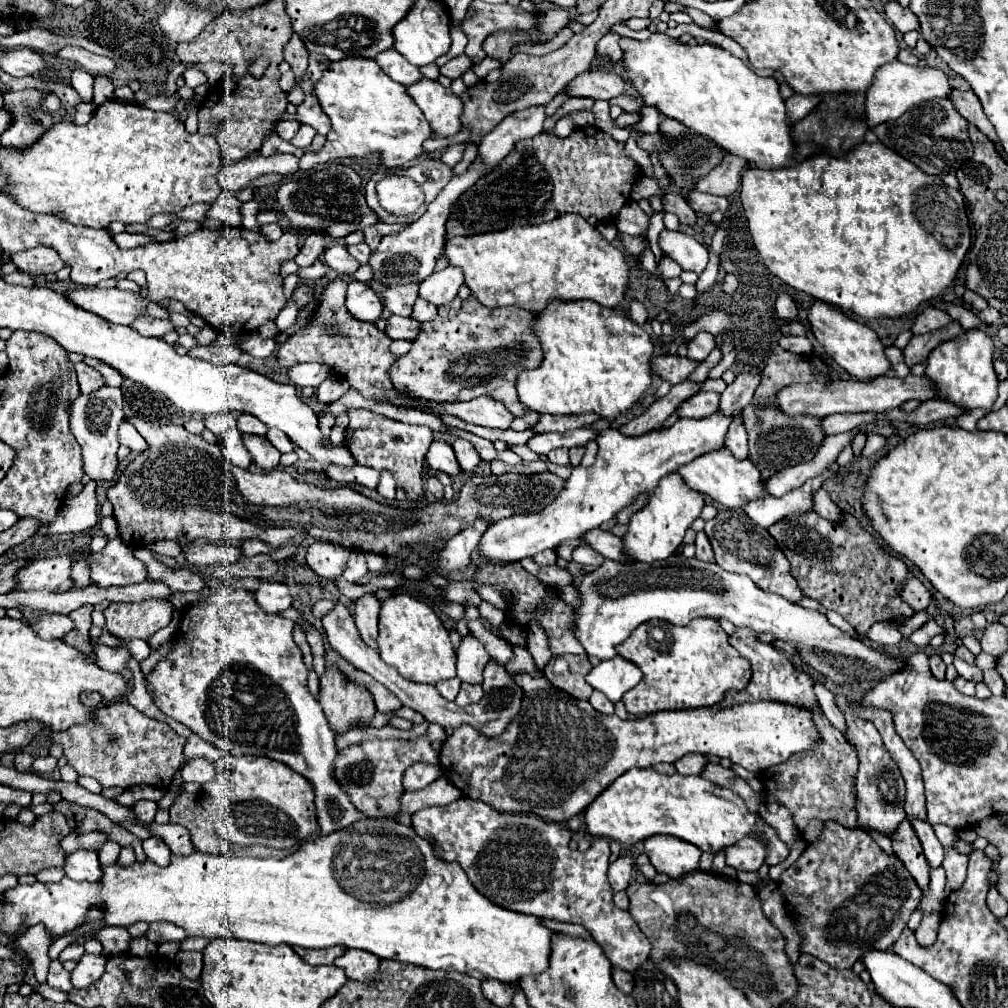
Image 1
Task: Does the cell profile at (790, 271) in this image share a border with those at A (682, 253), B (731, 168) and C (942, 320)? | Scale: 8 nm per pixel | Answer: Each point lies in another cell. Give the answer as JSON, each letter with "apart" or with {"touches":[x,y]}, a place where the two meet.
{"A":"apart","B":{"touches":[742,176]},"C":{"touches":[923,305]}}

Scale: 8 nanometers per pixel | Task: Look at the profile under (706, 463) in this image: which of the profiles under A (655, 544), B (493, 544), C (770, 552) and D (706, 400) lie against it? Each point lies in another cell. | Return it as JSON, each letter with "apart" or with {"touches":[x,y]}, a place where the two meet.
{"A":{"touches":[688,485]},"B":{"touches":[698,457]},"C":{"touches":[731,509]},"D":"apart"}

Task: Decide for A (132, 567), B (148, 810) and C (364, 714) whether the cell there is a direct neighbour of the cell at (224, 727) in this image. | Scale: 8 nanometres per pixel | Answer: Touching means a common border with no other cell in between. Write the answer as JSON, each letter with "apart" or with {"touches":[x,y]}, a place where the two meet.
{"A":"apart","B":"apart","C":{"touches":[325,716]}}

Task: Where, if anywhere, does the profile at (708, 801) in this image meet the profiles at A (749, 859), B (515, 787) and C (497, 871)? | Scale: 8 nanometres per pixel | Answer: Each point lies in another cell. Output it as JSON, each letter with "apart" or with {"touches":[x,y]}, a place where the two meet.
{"A":{"touches":[753,835]},"B":{"touches":[613,781]},"C":{"touches":[601,838]}}

